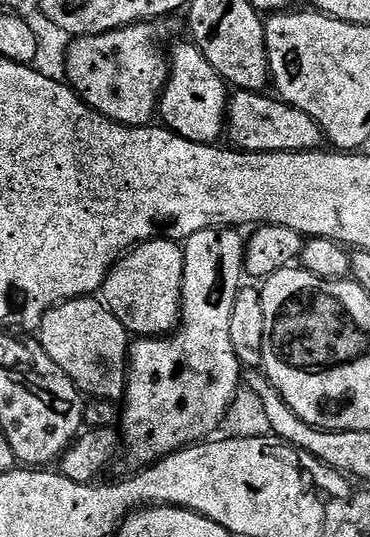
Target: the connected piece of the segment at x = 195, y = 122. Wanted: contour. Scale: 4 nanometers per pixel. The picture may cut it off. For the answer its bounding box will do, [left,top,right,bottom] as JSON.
[158,43,229,144]

